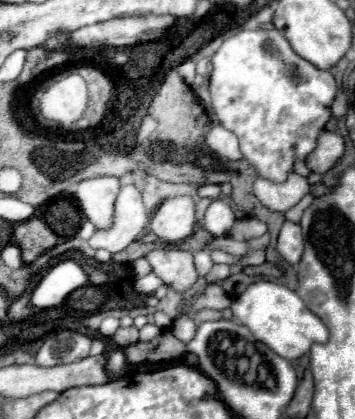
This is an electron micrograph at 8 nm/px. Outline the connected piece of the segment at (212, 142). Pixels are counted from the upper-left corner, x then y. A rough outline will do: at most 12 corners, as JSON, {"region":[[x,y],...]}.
{"region":[[220,124],[212,126],[206,144],[228,160],[240,160],[238,138]]}

